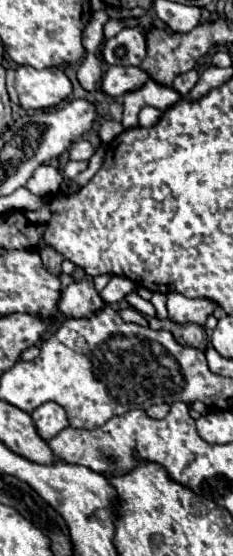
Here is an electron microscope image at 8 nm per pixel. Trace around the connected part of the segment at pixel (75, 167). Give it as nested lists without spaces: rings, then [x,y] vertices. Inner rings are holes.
[[[69,161],[69,163],[65,165],[65,169],[63,169],[63,175],[69,177],[69,179],[73,179],[77,173],[85,171],[87,165],[89,165],[89,161]]]

